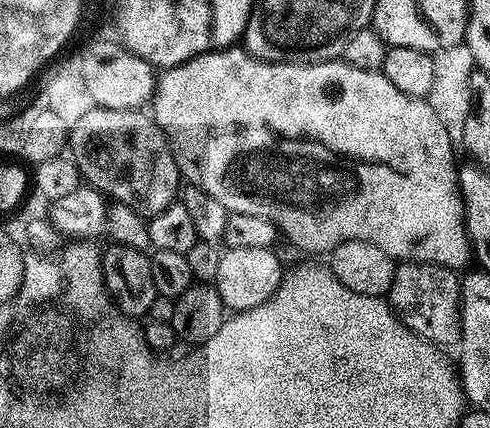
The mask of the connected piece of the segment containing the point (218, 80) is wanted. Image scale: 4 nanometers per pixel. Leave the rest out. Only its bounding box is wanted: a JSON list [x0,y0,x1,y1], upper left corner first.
[152,45,472,269]

